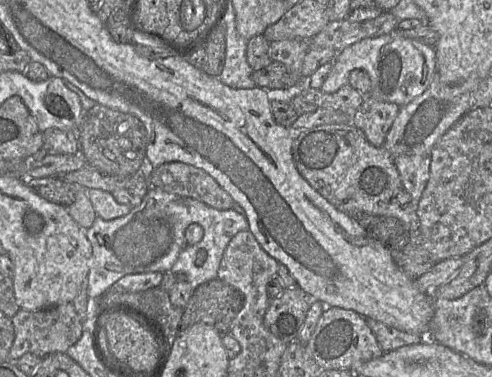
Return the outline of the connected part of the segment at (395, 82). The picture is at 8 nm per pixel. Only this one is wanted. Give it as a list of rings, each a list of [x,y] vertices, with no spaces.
[[[396,29],[386,35],[363,39],[338,52],[320,90],[328,94],[337,92],[348,84],[350,72],[354,69],[368,73],[371,80],[369,96],[402,107],[421,95],[435,77],[435,49],[402,37]]]

